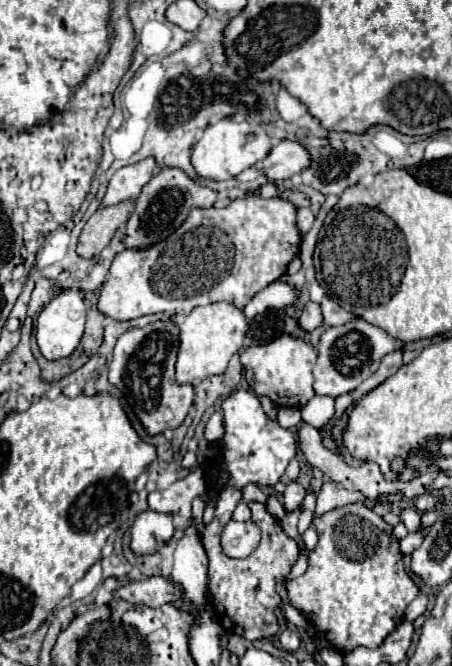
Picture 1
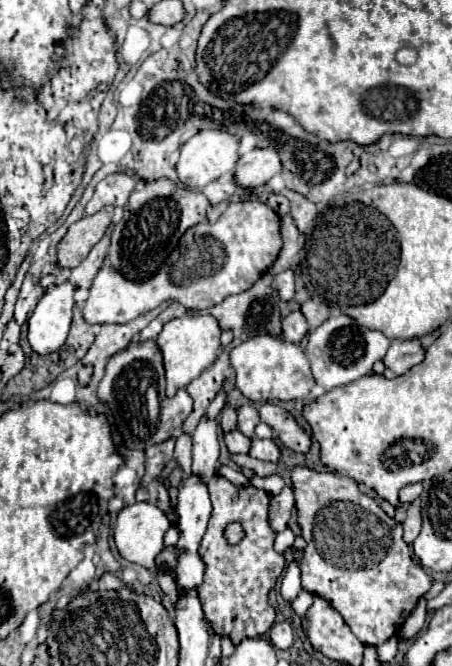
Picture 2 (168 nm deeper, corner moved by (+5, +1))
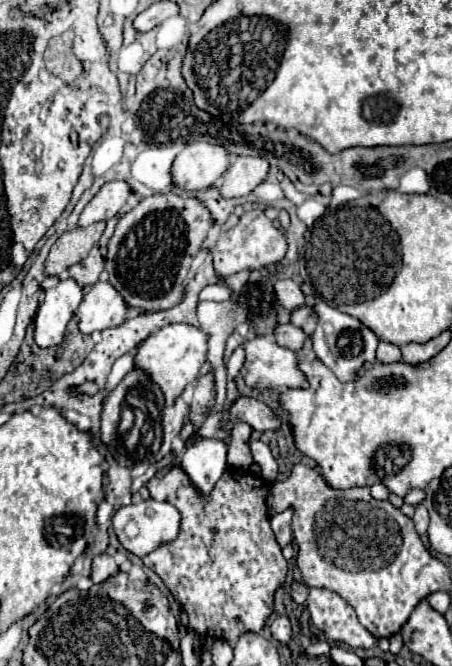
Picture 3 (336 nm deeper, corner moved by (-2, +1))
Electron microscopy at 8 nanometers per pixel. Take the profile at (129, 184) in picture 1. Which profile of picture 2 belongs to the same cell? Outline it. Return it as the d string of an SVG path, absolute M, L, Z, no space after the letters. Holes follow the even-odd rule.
M113 173L109 177L105 177L97 189L93 199L87 203L85 213L93 215L99 209L103 209L105 205L115 205L115 207L123 207L131 195L131 191L137 185L137 177L131 177L127 173Z

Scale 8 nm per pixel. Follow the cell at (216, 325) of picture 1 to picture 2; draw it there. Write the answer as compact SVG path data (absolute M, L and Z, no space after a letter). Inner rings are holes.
M185 315L165 323L163 331L157 335L157 345L163 351L165 375L167 375L167 395L173 397L177 389L187 387L205 369L209 369L221 353L221 325L213 315Z

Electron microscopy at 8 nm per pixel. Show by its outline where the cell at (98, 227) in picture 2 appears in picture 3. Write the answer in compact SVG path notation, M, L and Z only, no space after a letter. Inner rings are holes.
M100 221L100 223L88 225L88 227L76 227L72 231L66 231L64 235L60 235L46 257L44 273L50 277L60 275L74 263L82 261L90 253L90 249L98 243L98 239L102 237L104 225L106 223Z

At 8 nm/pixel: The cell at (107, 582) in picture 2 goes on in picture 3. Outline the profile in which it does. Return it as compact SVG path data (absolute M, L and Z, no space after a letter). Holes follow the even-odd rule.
M100 553L100 555L96 555L96 557L92 559L92 575L90 575L90 579L92 579L94 583L106 581L106 579L112 577L114 573L118 573L118 565L116 565L116 561L114 561L112 555Z

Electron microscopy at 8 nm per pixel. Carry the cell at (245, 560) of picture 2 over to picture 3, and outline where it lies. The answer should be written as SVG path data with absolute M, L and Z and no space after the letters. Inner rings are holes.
M172 467L164 477L150 479L146 487L152 499L172 503L180 511L182 521L178 537L160 545L142 561L146 567L158 573L158 577L172 591L174 599L184 607L190 627L202 637L226 639L230 645L234 645L234 641L238 641L238 637L246 629L258 633L274 611L274 593L286 581L288 571L288 563L282 555L282 549L274 541L266 511L266 497L270 485L250 471L226 469L214 489L208 495L202 495L196 487L192 487L192 481L182 471L182 467Z

